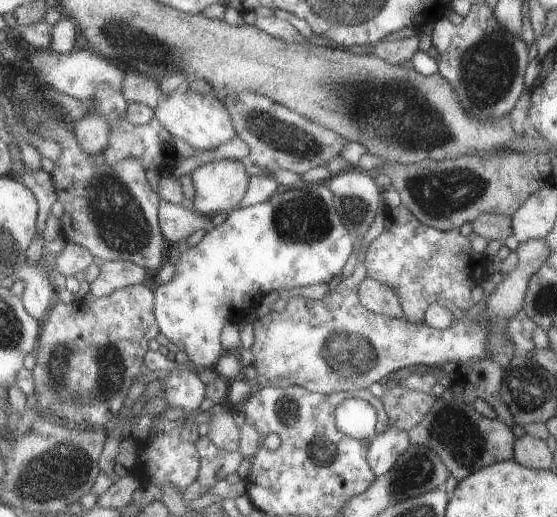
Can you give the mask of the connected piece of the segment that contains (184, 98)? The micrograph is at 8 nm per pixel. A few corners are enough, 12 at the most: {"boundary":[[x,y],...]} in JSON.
{"boundary":[[183,88],[163,97],[156,122],[195,150],[231,144],[226,104]]}

